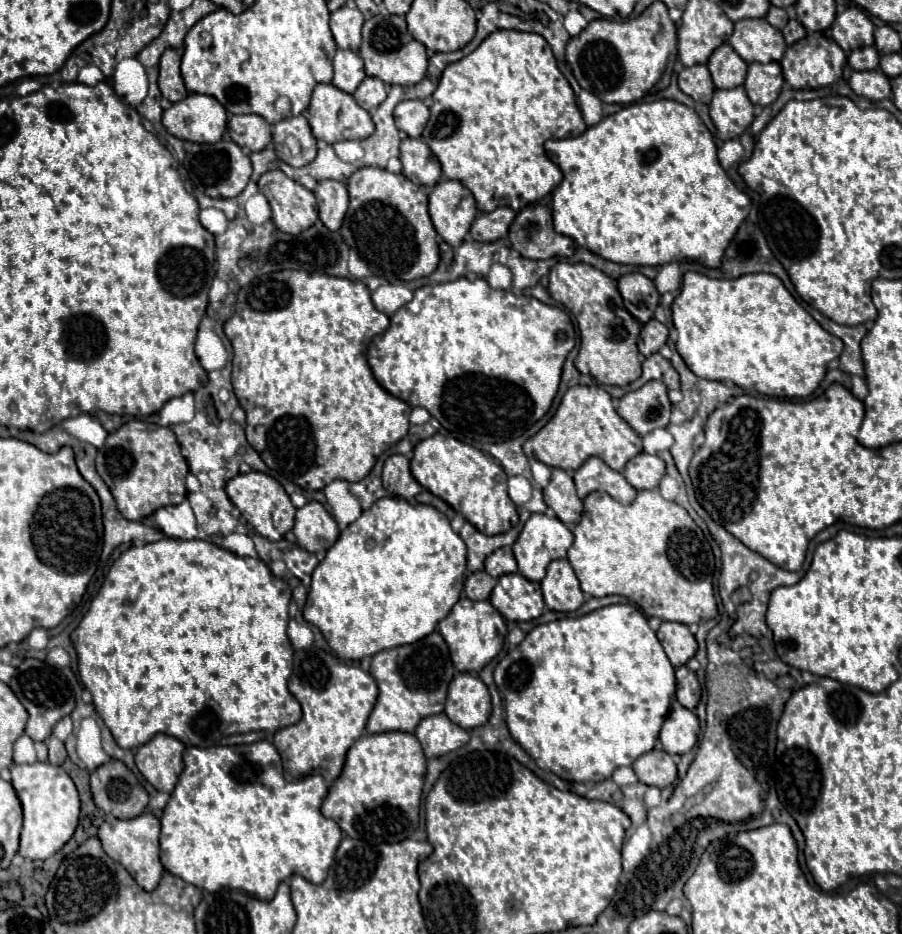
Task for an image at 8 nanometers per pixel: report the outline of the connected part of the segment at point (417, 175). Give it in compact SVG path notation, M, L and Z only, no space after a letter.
M406 137L400 145L402 173L418 185L434 187L442 179L442 169L436 155L422 139Z

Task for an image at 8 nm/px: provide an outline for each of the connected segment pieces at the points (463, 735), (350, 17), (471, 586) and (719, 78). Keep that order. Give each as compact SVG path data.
M444 713L424 717L414 735L420 739L424 755L428 759L446 755L470 741L468 731L452 723Z
M348 5L340 7L330 17L330 29L340 49L358 51L362 43L362 25L364 17L358 9L350 9Z
M476 571L466 577L464 595L472 601L486 601L490 597L494 585L496 585L494 577L490 577L486 571Z
M724 43L712 53L708 61L708 69L718 89L732 89L744 83L748 63L740 59L740 55L736 55L736 51L732 51L728 43Z

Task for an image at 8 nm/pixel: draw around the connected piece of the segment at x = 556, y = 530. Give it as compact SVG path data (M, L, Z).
M532 513L530 519L526 521L520 537L514 543L514 557L518 561L518 571L524 575L528 581L542 581L546 575L546 567L554 559L564 559L568 547L572 545L574 535L572 531L556 517L548 517L542 513Z

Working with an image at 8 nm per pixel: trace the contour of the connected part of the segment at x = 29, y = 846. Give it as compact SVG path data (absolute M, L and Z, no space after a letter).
M13 750L13 764L12 767L10 767L10 773L12 773L12 785L14 785L14 789L16 789L16 793L18 793L20 801L22 801L22 807L24 807L24 827L22 827L22 837L20 837L20 851L18 851L18 853L20 853L22 857L28 857L28 859L50 859L50 857L52 857L52 855L54 855L56 851L60 851L60 849L64 847L64 843L66 843L66 841L68 841L68 839L70 839L70 837L74 835L74 831L76 831L76 827L78 827L78 817L80 817L80 799L78 799L78 791L76 791L76 785L74 785L74 781L72 781L72 779L70 779L68 775L66 775L66 771L64 771L62 767L56 767L56 765L50 765L50 763L48 762L48 757L46 757L46 761L38 761L38 751L36 751L36 761L34 761L34 763L14 763L14 750Z

